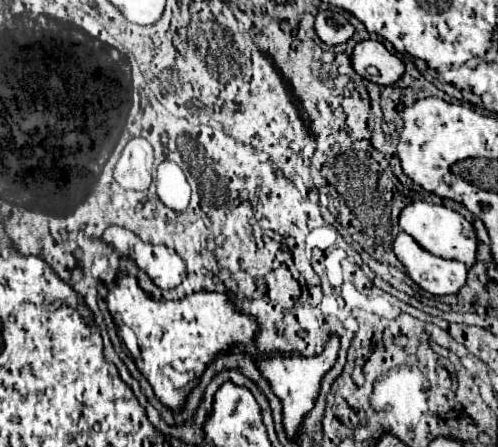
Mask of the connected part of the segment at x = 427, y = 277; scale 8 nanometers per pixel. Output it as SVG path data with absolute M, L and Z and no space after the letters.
M399 232L393 240L393 252L411 280L431 294L455 294L465 284L467 268L463 262L433 256L405 232Z

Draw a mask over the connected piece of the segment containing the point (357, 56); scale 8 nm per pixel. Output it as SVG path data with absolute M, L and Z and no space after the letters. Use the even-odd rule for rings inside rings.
M379 40L357 42L351 52L351 66L359 76L379 86L395 84L397 78L401 78L405 72L405 64L395 54L391 54ZM367 66L375 66L379 74L371 76L367 72Z

